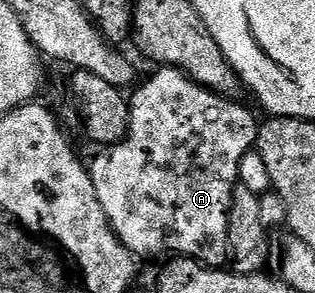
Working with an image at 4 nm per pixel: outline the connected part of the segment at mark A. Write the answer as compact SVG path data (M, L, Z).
M159 66L155 71L155 75L134 96L132 94L129 96L130 134L121 143L99 150L100 153L95 157L94 164L92 162L89 164L88 170L94 181L94 188L100 197L102 208L107 217L110 218L110 226L118 234L122 243L134 252L135 256L185 257L187 259L198 259L201 263L212 267L222 267L225 264L225 259L227 262L228 256L231 254L230 210L233 205L235 188L239 185L240 161L244 161L244 157L249 151L255 150L260 128L259 120L254 120L253 113L244 104L237 103L239 101L237 98L219 95L215 91L202 87L177 67Z

